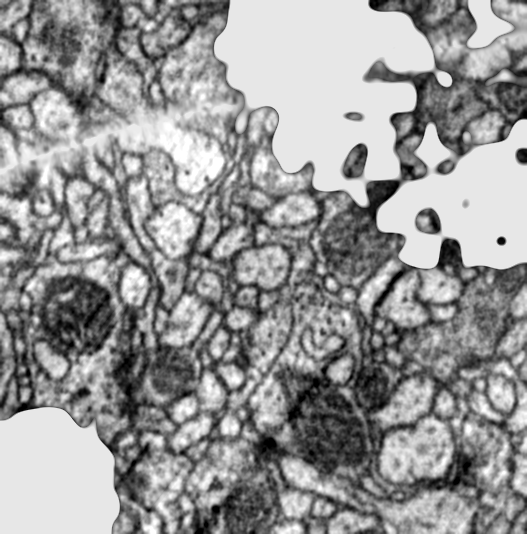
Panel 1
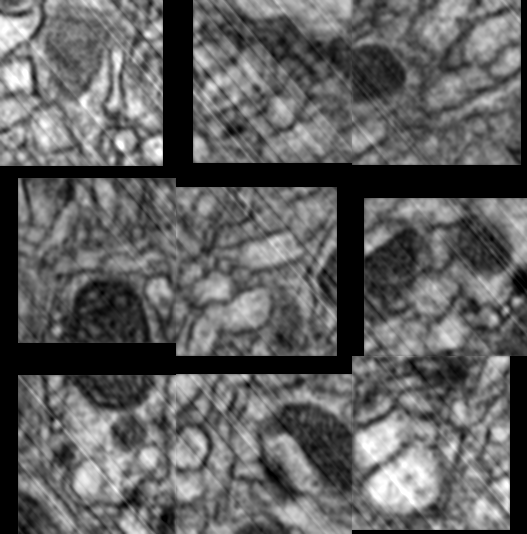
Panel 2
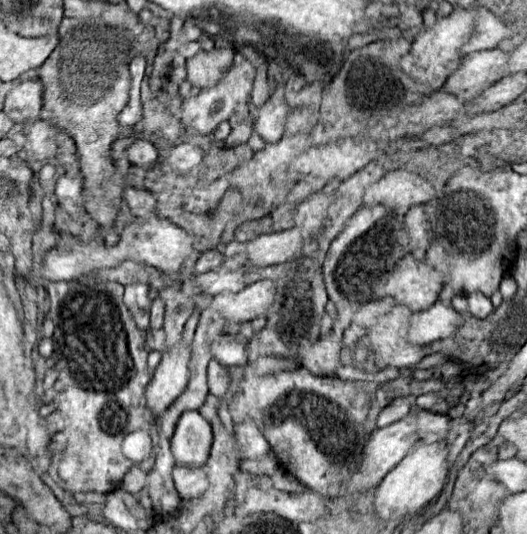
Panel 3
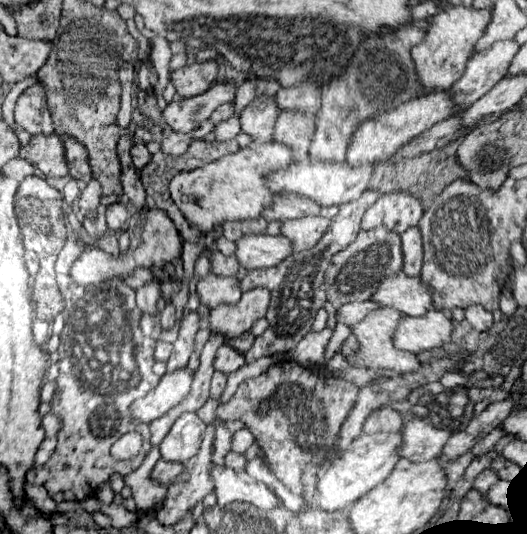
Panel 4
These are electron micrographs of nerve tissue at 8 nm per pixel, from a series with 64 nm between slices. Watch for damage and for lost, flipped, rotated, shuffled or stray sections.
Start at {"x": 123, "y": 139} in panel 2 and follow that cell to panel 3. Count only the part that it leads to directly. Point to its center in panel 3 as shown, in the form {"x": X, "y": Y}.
{"x": 142, "y": 152}

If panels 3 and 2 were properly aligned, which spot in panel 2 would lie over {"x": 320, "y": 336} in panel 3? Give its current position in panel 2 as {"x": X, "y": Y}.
{"x": 307, "y": 342}

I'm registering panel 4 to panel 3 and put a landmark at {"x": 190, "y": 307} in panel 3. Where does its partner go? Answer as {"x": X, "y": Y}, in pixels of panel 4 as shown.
{"x": 199, "y": 319}

